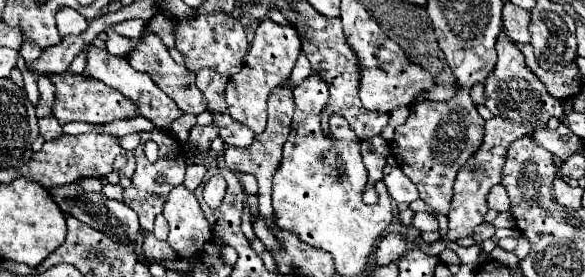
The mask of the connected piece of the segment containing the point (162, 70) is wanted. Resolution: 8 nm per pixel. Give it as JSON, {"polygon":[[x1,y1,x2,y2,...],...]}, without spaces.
{"polygon":[[151,33,151,35,147,35,145,39,141,39,139,45,127,55,127,61,129,61,129,65,131,65,135,71,147,73,147,75,155,81,155,85,157,85,161,91,165,91,165,93,181,107,183,113,199,115,199,113,203,113,203,111,207,109,205,97,203,97,203,93,197,89,197,85,195,85,195,73,189,73,187,67,177,65,177,63,169,57,167,47,163,47,163,41,161,41,157,35]]}

